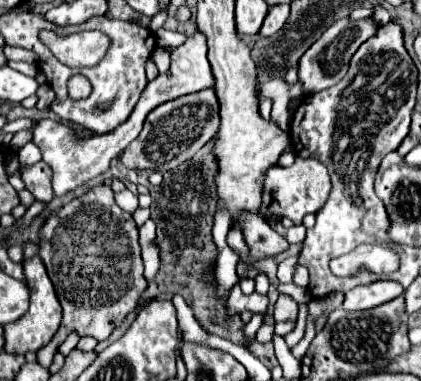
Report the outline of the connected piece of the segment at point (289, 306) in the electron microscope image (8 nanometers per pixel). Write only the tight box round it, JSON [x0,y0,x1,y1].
[273,294,297,322]

